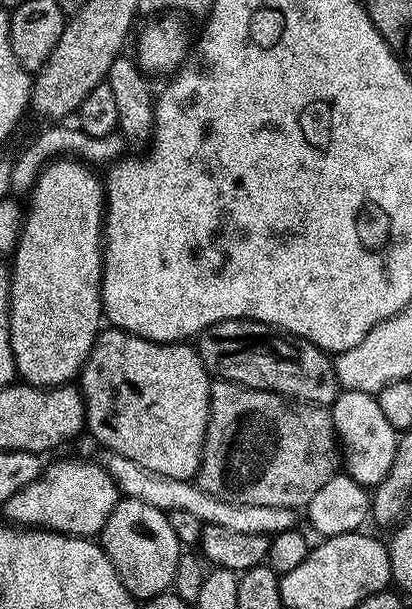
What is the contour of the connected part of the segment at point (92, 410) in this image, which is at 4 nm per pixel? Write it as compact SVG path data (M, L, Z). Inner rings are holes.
M105 328L97 335L91 352L87 356L84 368L79 375L79 389L84 394L85 399L85 425L88 433L93 433L93 438L97 442L102 442L106 451L127 456L127 460L135 460L143 468L151 472L159 472L163 476L172 478L196 479L197 469L201 467L201 453L205 443L205 433L209 423L209 388L211 385L211 375L206 370L203 360L197 354L192 345L185 342L174 342L166 344L163 342L150 342L147 338L140 338L138 334L128 334L126 330L116 328Z

